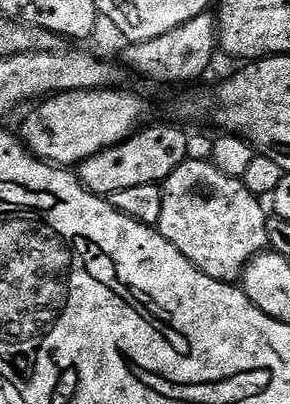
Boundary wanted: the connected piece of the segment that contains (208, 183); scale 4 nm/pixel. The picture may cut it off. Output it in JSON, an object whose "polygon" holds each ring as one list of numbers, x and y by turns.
{"polygon":[[187,158,161,184,163,205,156,229,192,261,196,270,221,283,237,284,246,266,267,250,268,211,241,179,220,173,205,158,194,158]]}

